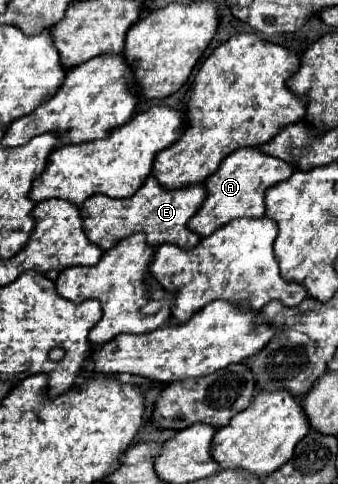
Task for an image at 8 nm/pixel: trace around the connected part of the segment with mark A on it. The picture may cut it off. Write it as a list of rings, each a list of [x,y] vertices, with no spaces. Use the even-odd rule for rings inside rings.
[[[258,148],[236,150],[204,182],[206,198],[204,198],[200,210],[190,218],[188,228],[192,232],[198,232],[200,238],[206,238],[214,230],[226,226],[230,220],[236,220],[236,218],[262,218],[264,210],[266,210],[266,206],[264,206],[264,192],[270,186],[290,178],[294,174],[294,170],[296,168],[292,164],[286,164],[284,160],[274,158],[274,156],[266,156]]]

